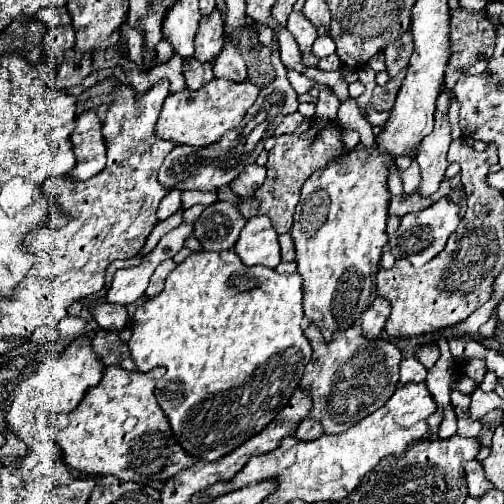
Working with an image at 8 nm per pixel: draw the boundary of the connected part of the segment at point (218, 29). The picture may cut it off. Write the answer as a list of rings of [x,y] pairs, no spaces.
[[[215,8],[209,16],[203,16],[195,36],[195,58],[201,62],[213,62],[221,52],[225,42],[223,18],[219,8]]]

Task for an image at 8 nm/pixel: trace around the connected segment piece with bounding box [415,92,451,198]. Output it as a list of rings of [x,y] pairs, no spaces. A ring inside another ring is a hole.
[[[445,92],[437,98],[437,110],[435,110],[435,128],[431,134],[427,134],[421,140],[421,146],[417,148],[415,160],[421,166],[421,182],[417,186],[417,192],[427,198],[439,190],[439,184],[443,180],[445,168],[447,168],[447,148],[451,142],[451,128],[447,120],[447,102],[449,96]]]

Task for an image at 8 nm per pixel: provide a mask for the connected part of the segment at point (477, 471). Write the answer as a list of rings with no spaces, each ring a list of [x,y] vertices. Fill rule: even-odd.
[[[479,460],[467,462],[467,466],[465,466],[465,480],[467,480],[469,496],[475,496],[475,498],[481,498],[487,490],[493,488],[493,484],[485,478],[485,470],[483,470]]]

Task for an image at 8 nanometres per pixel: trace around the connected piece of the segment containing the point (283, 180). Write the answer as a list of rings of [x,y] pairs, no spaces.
[[[315,118],[303,134],[281,134],[275,142],[275,146],[269,150],[269,162],[267,162],[267,178],[261,188],[255,190],[249,198],[239,198],[237,208],[243,214],[245,220],[265,214],[271,218],[273,228],[277,234],[291,230],[291,220],[295,206],[299,202],[299,190],[303,182],[319,168],[325,168],[329,162],[341,158],[345,154],[345,146],[341,140],[341,128],[333,120],[321,120]]]

